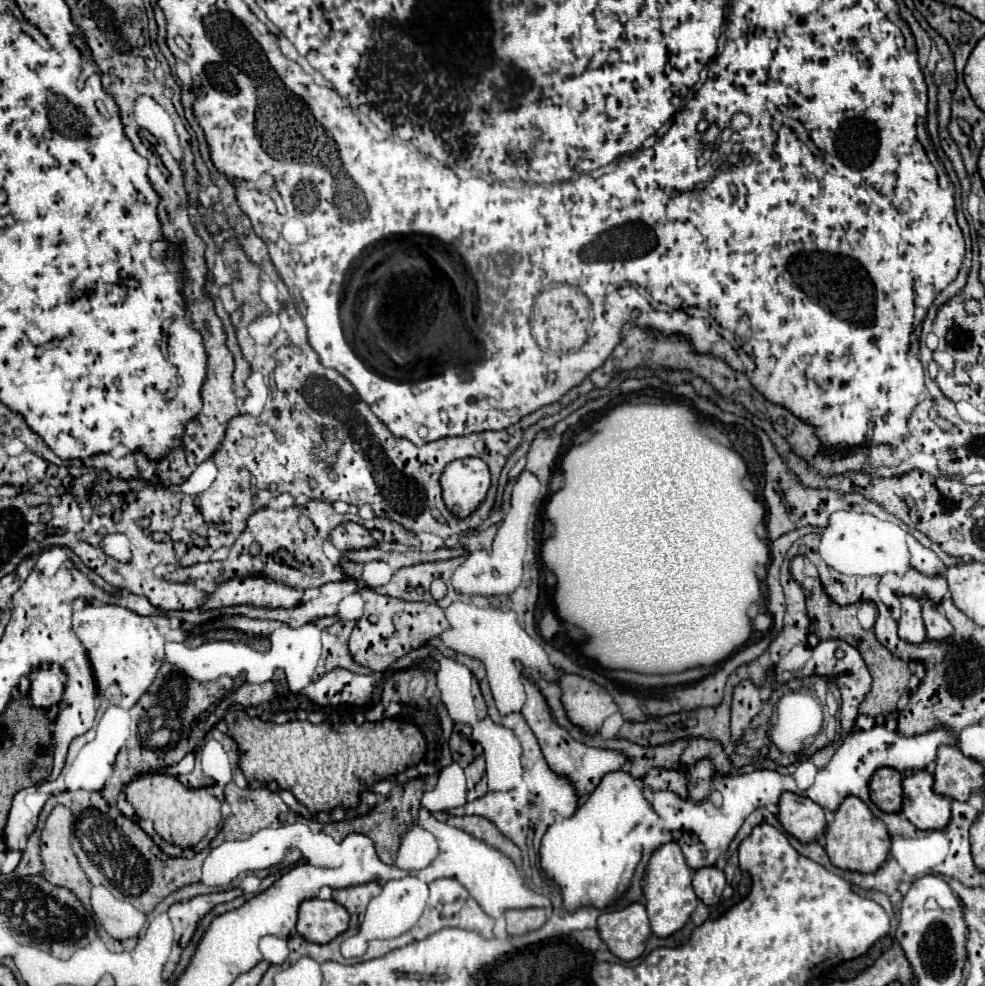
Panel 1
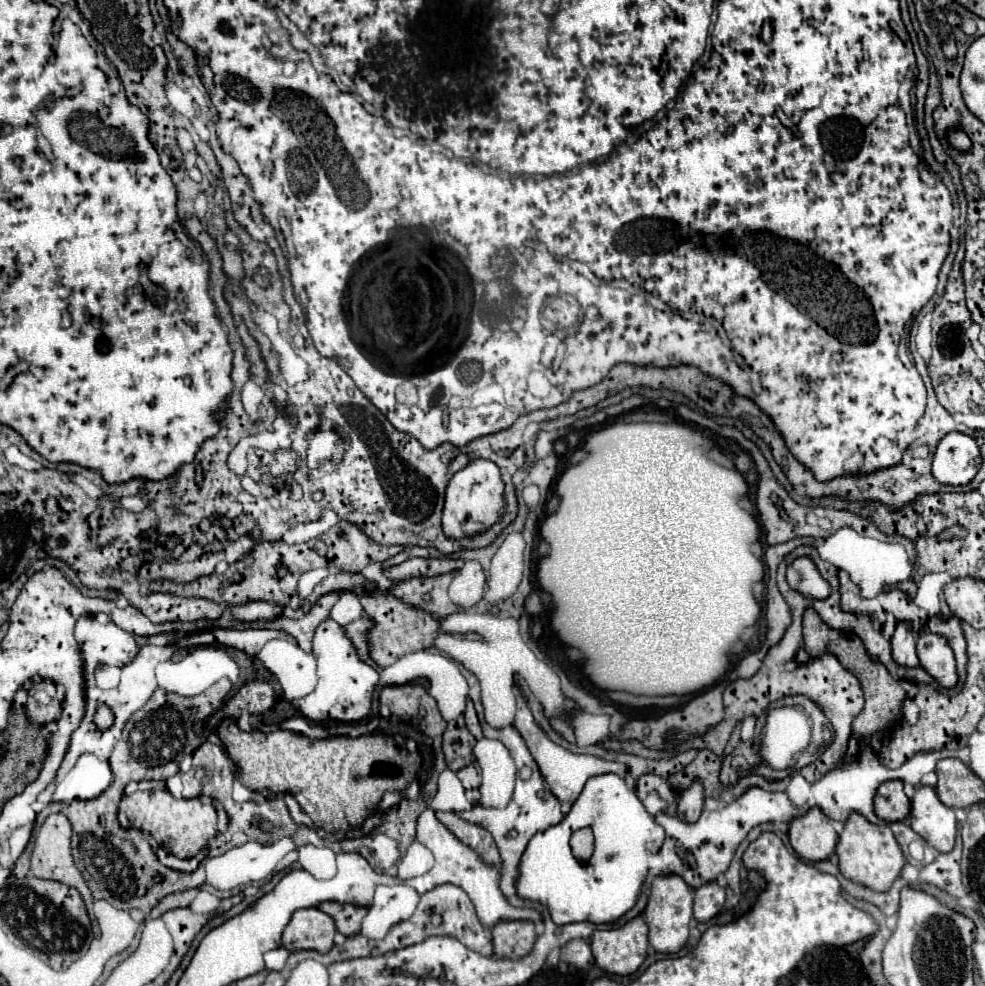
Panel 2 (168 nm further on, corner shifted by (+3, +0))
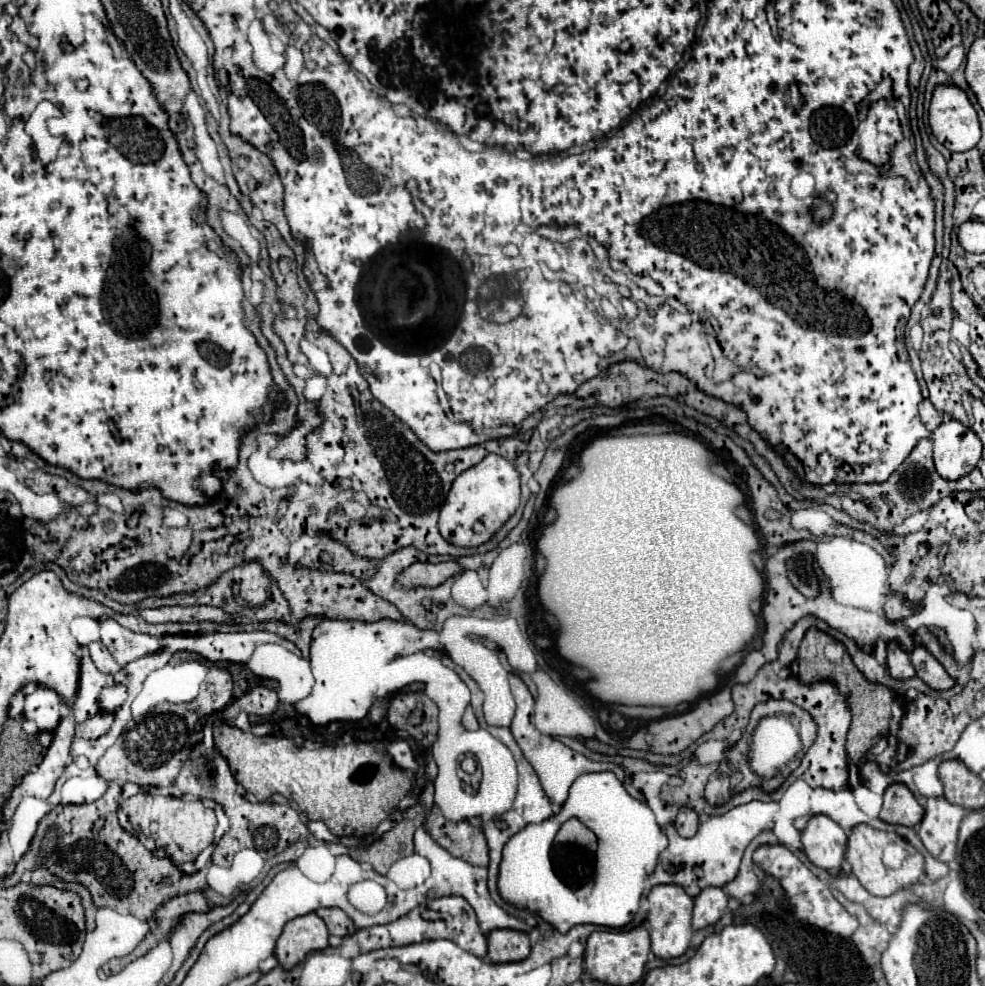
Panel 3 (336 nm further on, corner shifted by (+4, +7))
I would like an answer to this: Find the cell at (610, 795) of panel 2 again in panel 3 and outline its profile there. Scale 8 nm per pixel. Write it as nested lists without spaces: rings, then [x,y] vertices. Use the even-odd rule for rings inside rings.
[[[612,771],[584,773],[570,787],[570,795],[558,815],[536,825],[526,825],[526,829],[518,831],[506,843],[504,857],[500,863],[498,891],[504,901],[516,907],[526,907],[530,911],[540,913],[542,919],[554,925],[560,933],[566,933],[570,927],[580,923],[592,923],[592,925],[618,929],[628,925],[634,913],[638,911],[638,903],[642,897],[642,883],[654,871],[656,859],[660,851],[666,849],[666,845],[668,845],[668,839],[664,831],[660,829],[660,825],[656,823],[652,809],[644,805],[642,801],[634,799]]]

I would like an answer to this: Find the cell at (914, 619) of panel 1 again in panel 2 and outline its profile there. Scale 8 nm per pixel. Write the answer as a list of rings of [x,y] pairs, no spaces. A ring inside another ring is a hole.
[[[899,622],[895,628],[895,634],[891,638],[891,650],[893,650],[893,660],[899,666],[915,668],[919,666],[919,658],[915,652],[915,632],[911,630],[909,622]]]

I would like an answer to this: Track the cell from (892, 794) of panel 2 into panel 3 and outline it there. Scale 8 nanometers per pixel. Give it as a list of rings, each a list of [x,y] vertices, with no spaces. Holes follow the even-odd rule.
[[[892,783],[884,793],[884,805],[880,819],[886,823],[898,823],[914,827],[922,819],[924,809],[904,783]]]

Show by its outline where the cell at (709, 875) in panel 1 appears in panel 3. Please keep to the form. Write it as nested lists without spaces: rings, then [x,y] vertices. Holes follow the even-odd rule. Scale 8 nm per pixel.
[[[706,887],[700,895],[694,897],[694,929],[702,929],[706,925],[716,923],[728,905],[728,895],[722,887]]]

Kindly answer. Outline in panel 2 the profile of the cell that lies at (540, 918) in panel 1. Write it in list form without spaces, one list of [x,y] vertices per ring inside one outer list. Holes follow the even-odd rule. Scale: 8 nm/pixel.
[[[517,920],[517,922],[499,922],[493,930],[493,956],[499,958],[523,958],[531,952],[537,934],[533,922]]]

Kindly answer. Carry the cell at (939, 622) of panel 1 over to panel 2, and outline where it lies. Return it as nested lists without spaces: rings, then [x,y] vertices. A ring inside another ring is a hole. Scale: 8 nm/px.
[[[925,630],[917,638],[917,656],[921,668],[931,674],[943,688],[953,688],[957,684],[955,658],[943,636],[929,634]]]

